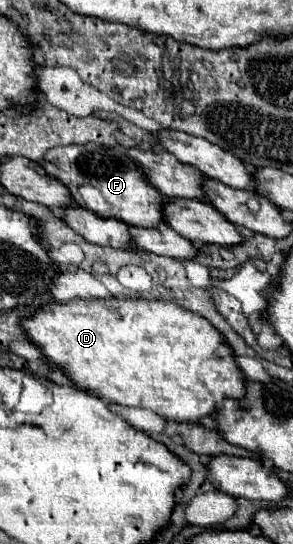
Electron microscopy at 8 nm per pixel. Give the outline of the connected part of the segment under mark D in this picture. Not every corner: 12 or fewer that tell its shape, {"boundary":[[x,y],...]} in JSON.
{"boundary":[[163,300],[21,322],[107,402],[195,422],[243,398],[223,336]]}

